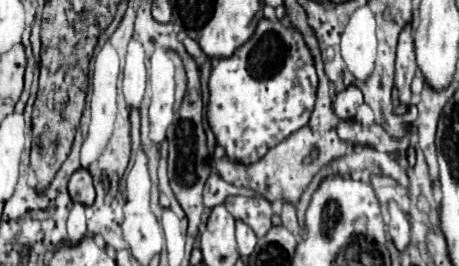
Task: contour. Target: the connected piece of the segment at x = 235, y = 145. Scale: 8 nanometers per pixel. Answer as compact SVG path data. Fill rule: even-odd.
M260 19L256 33L228 59L218 59L214 63L208 89L208 109L206 119L210 129L216 135L216 143L224 147L226 157L232 163L256 163L260 161L268 149L284 141L290 133L304 127L310 119L316 101L316 69L312 63L312 55L302 39L302 35L294 27L284 27L280 21Z

